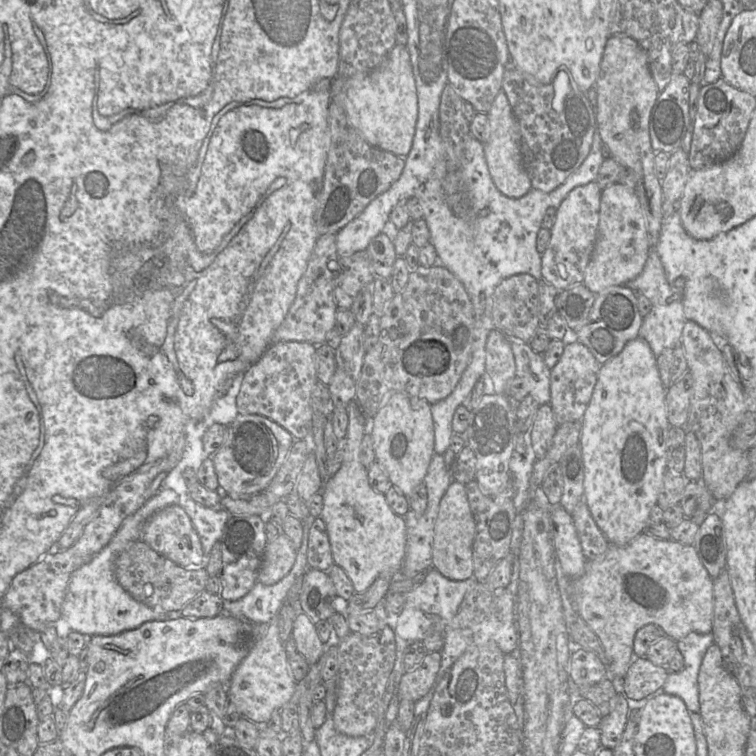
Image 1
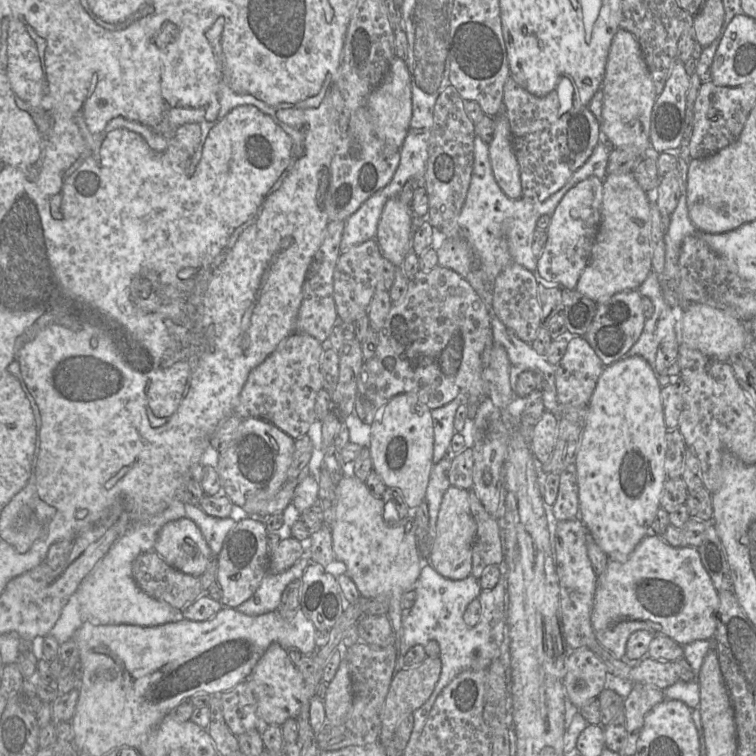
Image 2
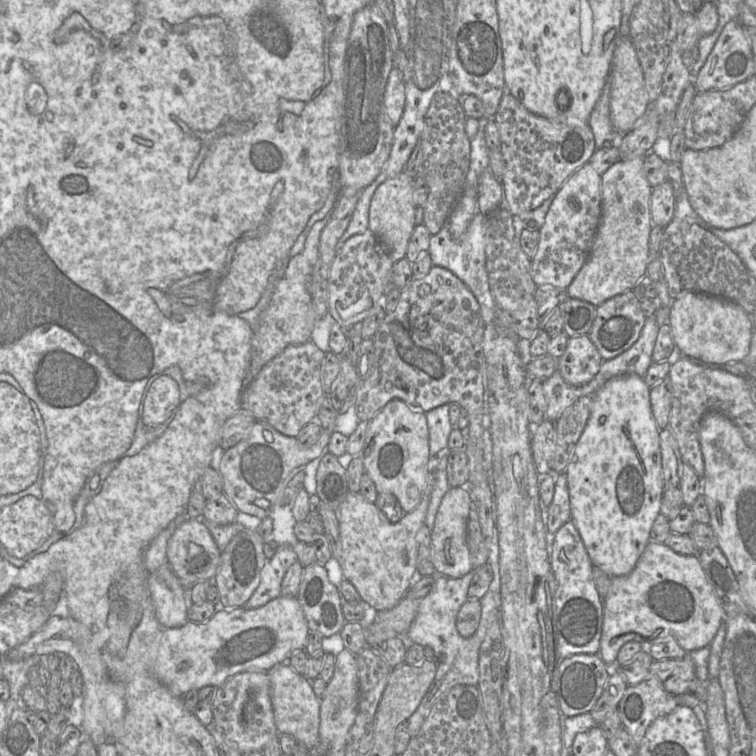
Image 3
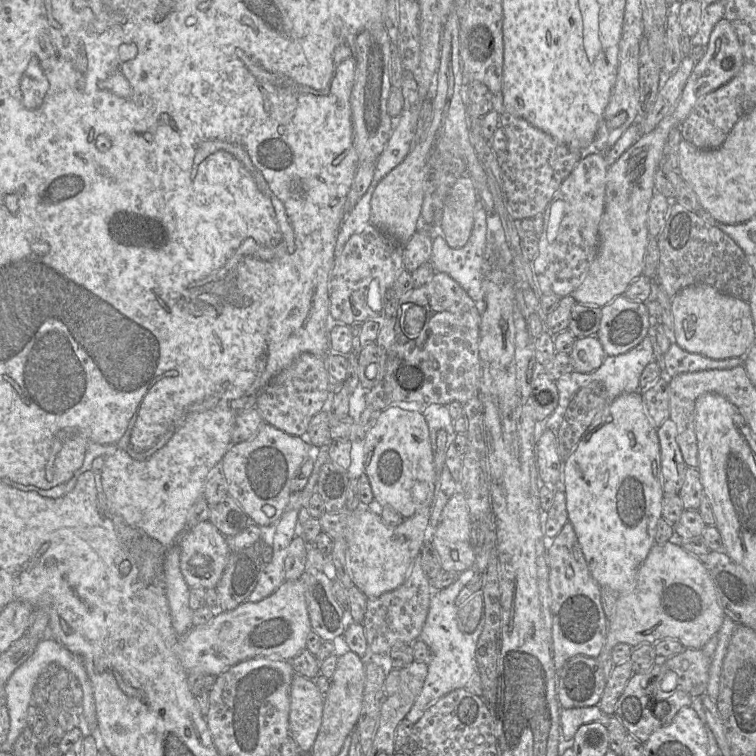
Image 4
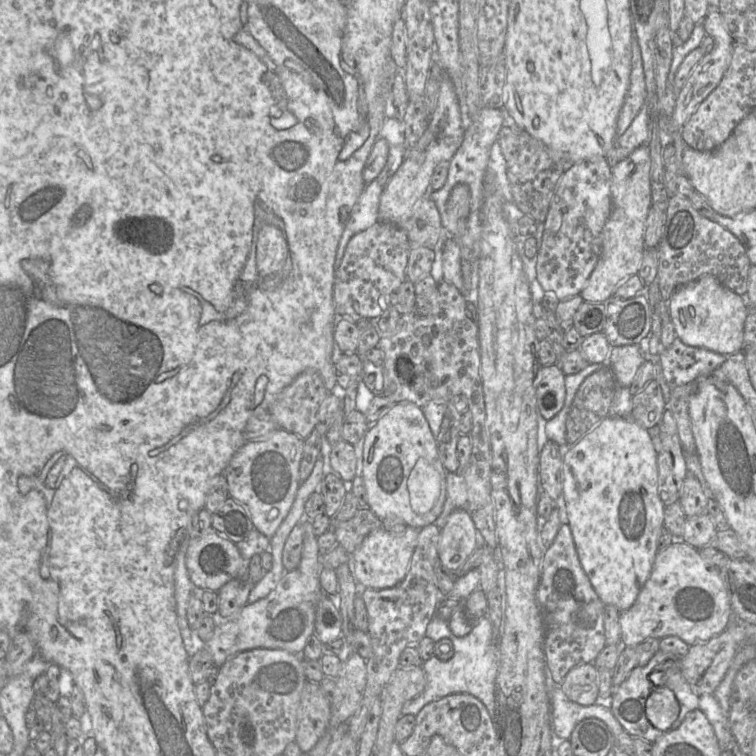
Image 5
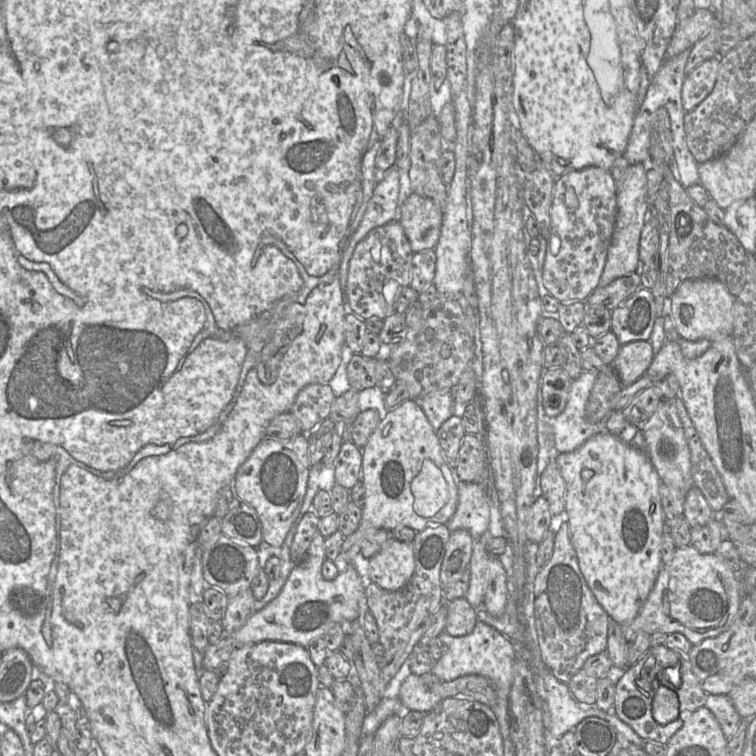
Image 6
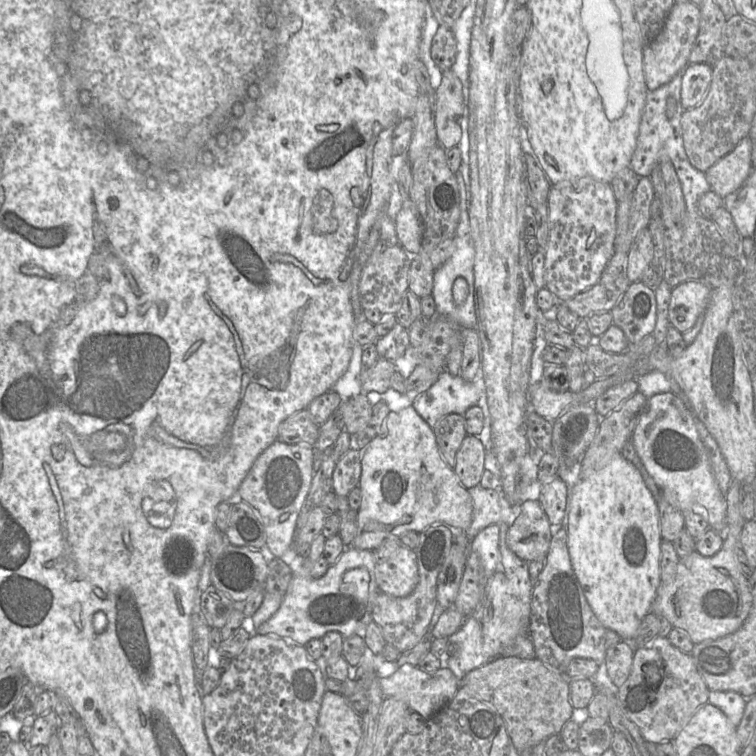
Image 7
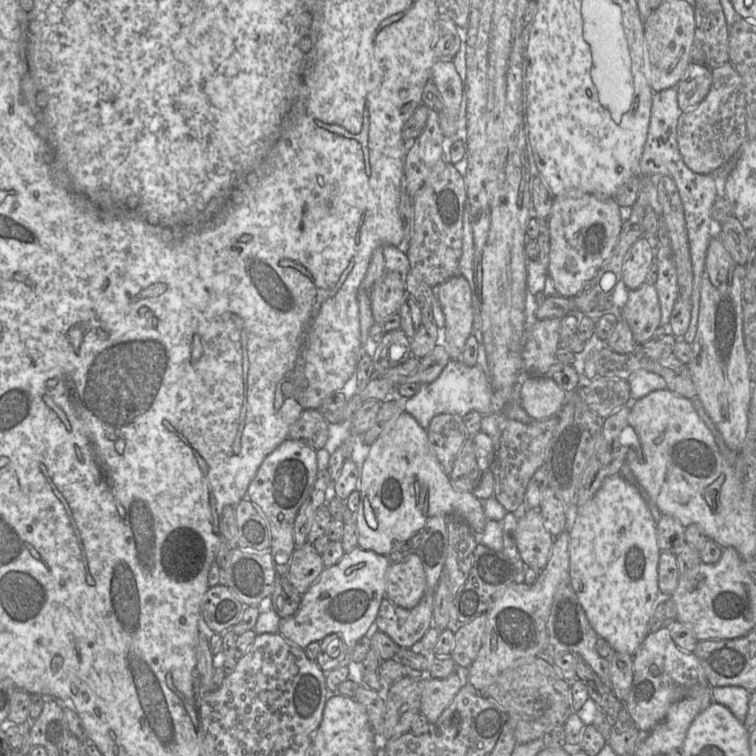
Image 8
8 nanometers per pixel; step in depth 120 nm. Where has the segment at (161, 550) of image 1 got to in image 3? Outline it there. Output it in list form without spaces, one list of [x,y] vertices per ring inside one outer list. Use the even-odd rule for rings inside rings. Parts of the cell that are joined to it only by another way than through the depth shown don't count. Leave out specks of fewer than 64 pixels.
[[[187,519],[174,530],[167,544],[167,559],[184,588],[204,580],[213,580],[219,567],[219,550],[203,519]]]

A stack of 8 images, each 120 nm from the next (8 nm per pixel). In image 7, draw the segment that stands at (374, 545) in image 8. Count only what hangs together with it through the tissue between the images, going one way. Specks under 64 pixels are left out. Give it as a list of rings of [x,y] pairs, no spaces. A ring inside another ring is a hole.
[[[411,406],[400,411],[390,411],[379,433],[369,443],[362,455],[359,488],[361,505],[357,515],[357,533],[352,546],[375,550],[388,536],[400,537],[407,531],[423,532],[435,524],[467,530],[472,522],[471,495],[459,481],[452,467],[443,459],[431,428]]]

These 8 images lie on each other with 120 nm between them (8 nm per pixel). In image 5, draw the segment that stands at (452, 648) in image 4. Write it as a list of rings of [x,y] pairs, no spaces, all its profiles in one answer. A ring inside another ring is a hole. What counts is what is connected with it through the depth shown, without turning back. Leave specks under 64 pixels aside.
[[[434,616],[426,629],[426,636],[434,642],[444,638],[450,639],[453,643],[454,654],[447,661],[440,660],[433,655],[428,661],[423,663],[423,670],[426,674],[425,688],[419,695],[404,704],[402,714],[416,716],[428,703],[447,695],[468,693],[483,702],[494,722],[496,708],[495,682],[500,658],[498,642],[495,640],[493,627],[487,616],[479,619],[470,633],[463,637],[457,637],[452,633],[448,621]]]

